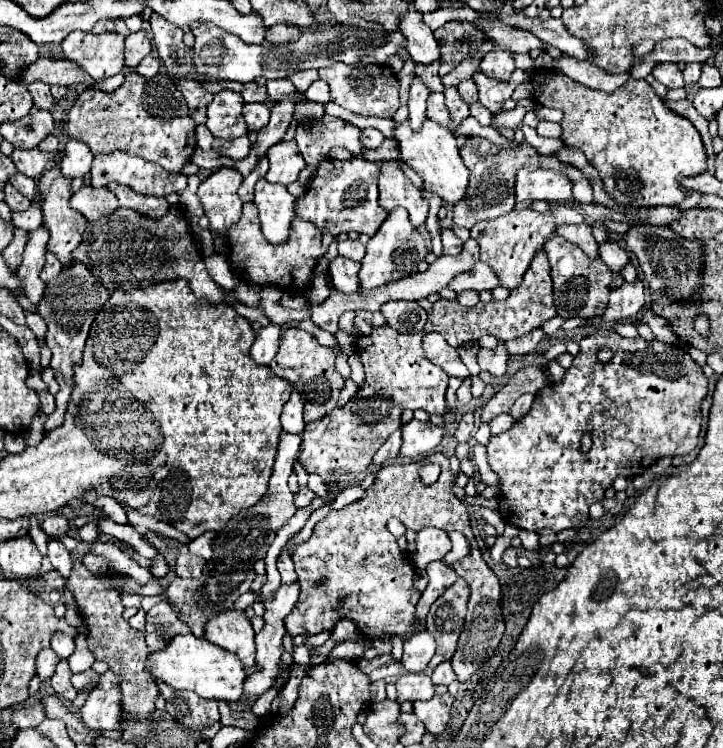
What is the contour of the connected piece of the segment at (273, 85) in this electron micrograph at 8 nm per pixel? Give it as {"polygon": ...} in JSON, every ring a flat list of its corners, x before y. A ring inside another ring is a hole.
{"polygon":[[275,79,275,81,267,81,267,97,269,101,273,103,279,103,283,99,289,99,289,97,296,97,299,102,308,101,305,96,298,96,297,89,293,87,293,83,289,79]]}

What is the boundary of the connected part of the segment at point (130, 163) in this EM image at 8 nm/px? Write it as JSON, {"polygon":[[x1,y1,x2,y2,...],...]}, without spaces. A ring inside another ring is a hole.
{"polygon":[[111,153,111,155,99,155,93,159,91,167,91,185,93,187,107,187,111,181,131,187,135,193,141,195,153,195,153,197,167,197,171,193,181,193,187,189,187,177,183,173,167,173,159,165,151,165,143,161,141,157,131,157,127,153]]}

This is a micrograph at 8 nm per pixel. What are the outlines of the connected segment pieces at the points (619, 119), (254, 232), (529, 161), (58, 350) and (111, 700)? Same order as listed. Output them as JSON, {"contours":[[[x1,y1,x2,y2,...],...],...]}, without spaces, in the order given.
{"contours":[[[535,69,531,75,533,97,537,103,563,111,561,141,567,147,577,147,585,153,587,161,599,171,603,189,623,207,653,207,653,205,679,205,693,191,683,187,683,179,707,171,707,153,699,131,681,115,673,113,653,91,647,81,627,81,619,89,605,93,585,87,563,73,549,69]],[[243,205,241,219,229,231,229,241,233,247,229,255,229,265,235,273,239,273,241,279,257,285,277,285,293,293,301,293,305,291,305,287,311,285,317,259,325,255,321,247,321,233,317,231,317,227,311,225,311,221,301,221,299,217,293,219,289,241,285,245,271,245,261,233,255,205]],[[469,137,465,147,459,151,465,165,471,169,471,185,467,189,467,197,455,205,453,223,465,229,471,229,479,221,491,221,503,213,509,213,515,205,515,173,521,167,539,167,539,153,527,143,520,143,517,149,501,149,488,140,481,139,479,143,479,139,481,137]],[[75,261,75,265,71,265,71,269,63,269,55,281,47,283,43,301,39,303,37,311,47,323,45,341,53,351,51,369,55,373,61,373,65,383,71,385,71,387,75,387,73,365,81,361,81,353,83,353,83,345,85,345,89,327,91,327,95,315,99,313,99,309,103,309,107,299,109,299,107,289,79,261]],[[111,671,103,673,99,683,89,691,85,705,79,709,79,717,89,729,121,729,119,679]]]}

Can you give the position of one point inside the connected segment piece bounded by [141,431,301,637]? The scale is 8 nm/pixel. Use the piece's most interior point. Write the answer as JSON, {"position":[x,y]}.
{"position":[229,573]}

